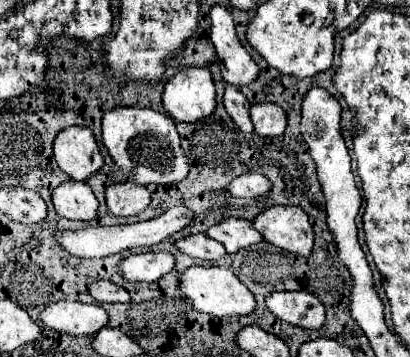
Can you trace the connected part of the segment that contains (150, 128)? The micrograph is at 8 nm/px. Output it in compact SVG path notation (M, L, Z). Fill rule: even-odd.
M119 106L103 114L103 144L125 176L141 186L171 184L187 176L189 164L179 144L179 134L167 114L139 106Z

